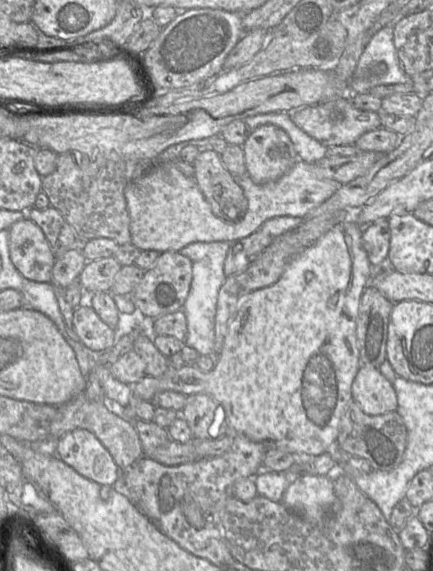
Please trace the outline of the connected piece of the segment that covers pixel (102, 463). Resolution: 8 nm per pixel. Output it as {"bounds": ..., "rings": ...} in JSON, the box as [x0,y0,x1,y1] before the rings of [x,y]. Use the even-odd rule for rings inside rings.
{"bounds":[56,428,122,486],"rings":[[[77,428],[56,442],[56,455],[83,477],[101,486],[112,486],[122,471],[93,432]]]}

